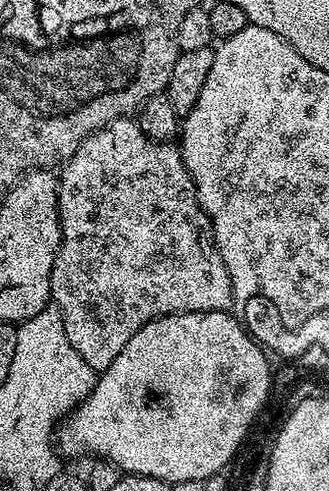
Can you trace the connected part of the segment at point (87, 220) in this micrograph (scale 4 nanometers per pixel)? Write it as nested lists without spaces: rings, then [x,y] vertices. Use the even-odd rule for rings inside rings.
[[[125,118],[99,128],[90,134],[74,150],[74,154],[65,160],[58,172],[60,193],[60,249],[52,267],[51,303],[62,314],[62,322],[66,326],[66,338],[70,338],[70,346],[82,354],[86,366],[90,366],[97,374],[104,372],[122,354],[122,346],[146,326],[146,322],[157,320],[160,316],[173,316],[179,312],[227,312],[233,307],[232,283],[226,270],[226,262],[222,262],[222,254],[216,249],[216,239],[212,233],[212,223],[196,197],[196,187],[180,156],[179,147],[172,142],[151,140],[141,130],[135,119]]]

